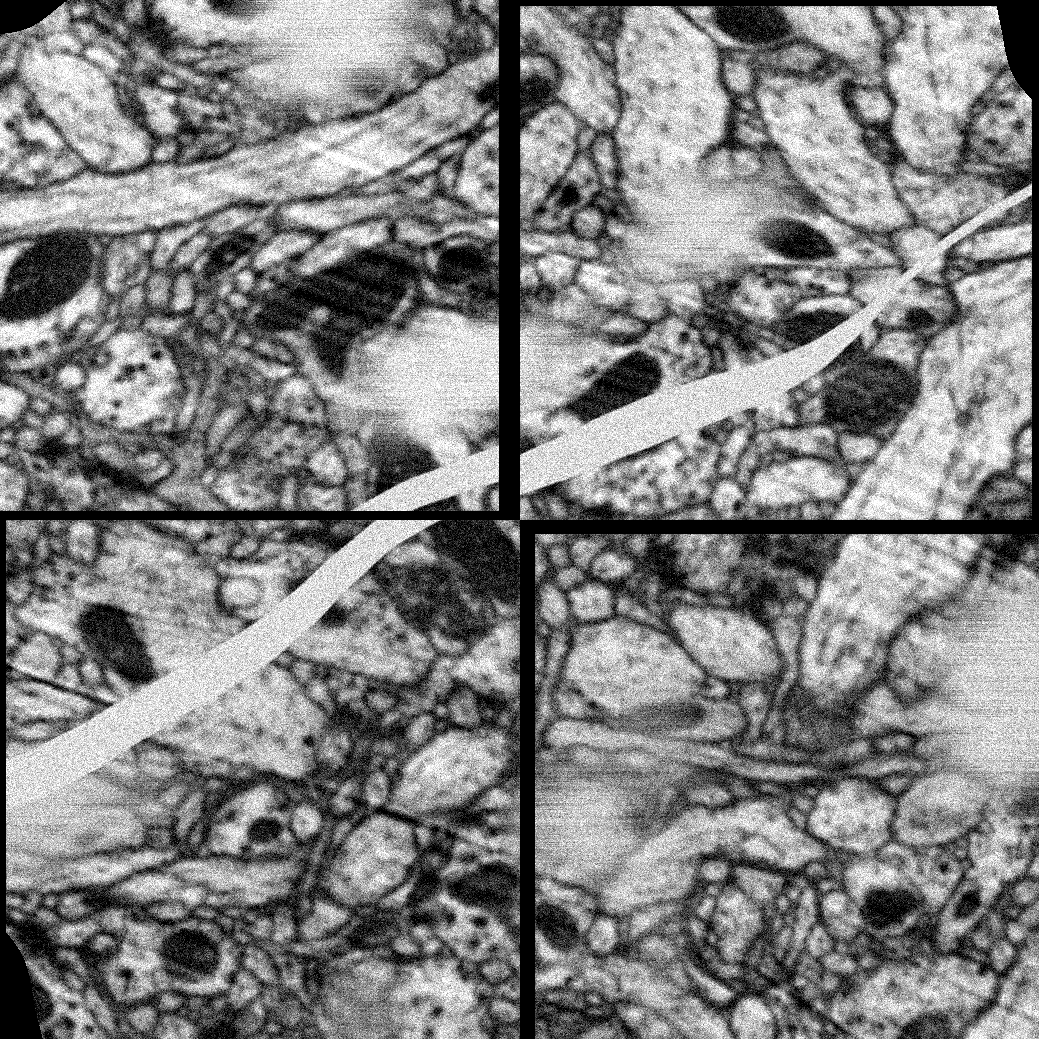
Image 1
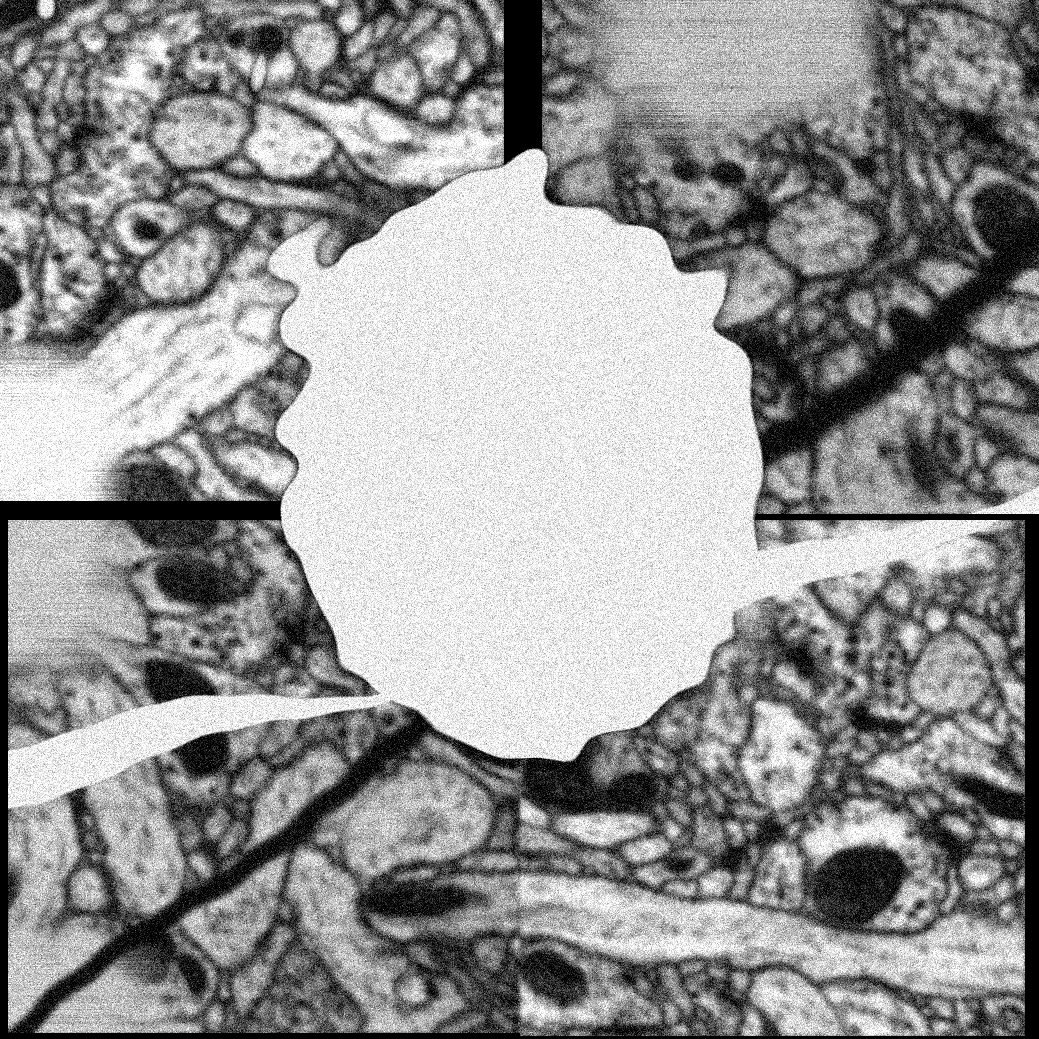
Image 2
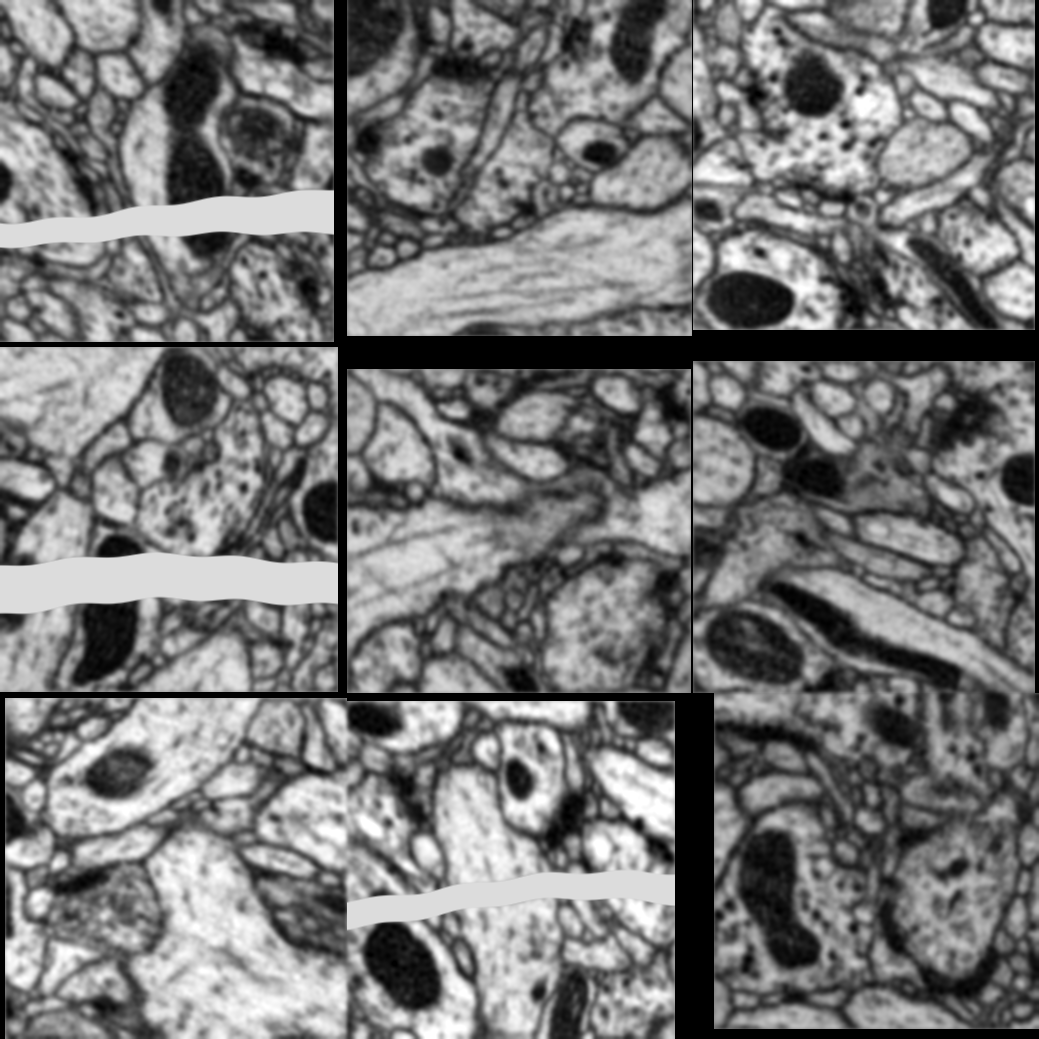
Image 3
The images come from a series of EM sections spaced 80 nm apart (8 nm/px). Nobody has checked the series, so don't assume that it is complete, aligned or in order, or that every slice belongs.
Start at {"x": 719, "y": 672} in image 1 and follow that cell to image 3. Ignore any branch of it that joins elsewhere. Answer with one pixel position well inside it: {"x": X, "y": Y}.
{"x": 36, "y": 22}

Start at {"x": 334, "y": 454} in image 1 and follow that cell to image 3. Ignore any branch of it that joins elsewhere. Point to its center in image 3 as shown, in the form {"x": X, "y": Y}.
{"x": 921, "y": 389}

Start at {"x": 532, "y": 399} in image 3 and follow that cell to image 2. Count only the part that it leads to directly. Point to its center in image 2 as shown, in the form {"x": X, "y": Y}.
{"x": 399, "y": 80}

